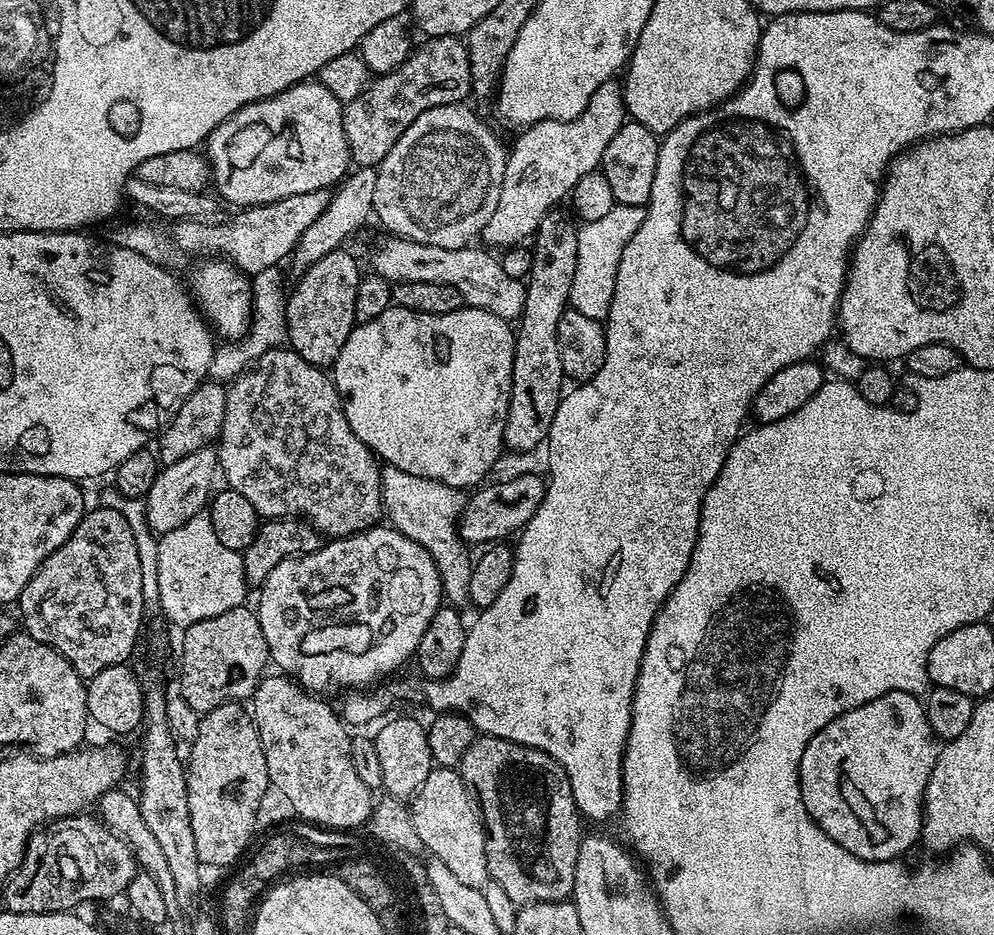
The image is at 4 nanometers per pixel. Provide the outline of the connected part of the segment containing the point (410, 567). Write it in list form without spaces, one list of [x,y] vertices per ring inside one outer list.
[[[391,526],[332,538],[317,552],[278,562],[259,585],[258,592],[258,615],[271,663],[313,694],[324,694],[327,688],[360,690],[398,671],[415,657],[418,642],[422,642],[422,634],[430,626],[430,618],[442,606],[441,582],[434,558]]]

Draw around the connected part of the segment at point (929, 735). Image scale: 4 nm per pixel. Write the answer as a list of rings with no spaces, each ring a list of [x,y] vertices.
[[[887,692],[874,698],[868,704],[863,704],[846,714],[836,716],[834,722],[830,722],[822,730],[818,730],[818,734],[814,734],[814,738],[810,738],[806,750],[802,750],[802,762],[800,763],[802,802],[812,821],[830,838],[834,838],[834,842],[838,842],[838,846],[842,846],[842,850],[850,850],[850,854],[863,860],[894,860],[903,857],[905,855],[903,852],[912,843],[917,843],[920,840],[920,827],[924,825],[924,791],[926,790],[926,782],[930,782],[930,774],[934,770],[934,762],[938,758],[940,750],[941,745],[926,718],[926,710],[921,697],[911,692]]]

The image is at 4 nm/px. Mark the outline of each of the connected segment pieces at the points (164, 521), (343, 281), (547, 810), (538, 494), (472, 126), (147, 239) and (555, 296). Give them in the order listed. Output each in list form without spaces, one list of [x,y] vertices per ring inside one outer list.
[[[200,448],[194,454],[179,459],[178,462],[165,465],[158,473],[154,484],[144,497],[144,510],[149,527],[156,534],[176,529],[200,512],[209,501],[212,478],[216,476],[218,461],[215,449]]]
[[[337,250],[326,254],[326,258],[318,258],[318,262],[307,265],[303,269],[304,277],[296,284],[296,289],[289,291],[284,306],[284,321],[288,327],[287,343],[306,362],[317,366],[330,366],[342,350],[346,338],[350,338],[353,328],[356,327],[356,315],[354,314],[354,298],[358,295],[358,282],[362,275],[362,269],[356,265],[356,260],[345,250]]]
[[[480,734],[470,750],[466,750],[458,771],[472,789],[484,817],[484,830],[488,833],[486,866],[490,879],[500,883],[517,906],[569,899],[574,890],[574,870],[578,866],[582,817],[564,767],[550,758],[550,754],[531,748],[529,744]]]
[[[524,472],[521,476],[512,476],[501,484],[485,483],[477,487],[467,497],[464,509],[459,520],[459,533],[461,539],[469,546],[482,544],[493,545],[497,542],[507,541],[508,532],[519,533],[520,529],[534,518],[538,506],[544,497],[546,480],[543,475],[535,476],[532,472]]]
[[[464,102],[434,106],[434,110],[426,110],[426,114],[418,114],[418,118],[406,126],[402,138],[390,146],[390,154],[382,158],[376,168],[372,210],[385,233],[430,246],[442,246],[446,250],[469,247],[475,241],[472,239],[483,233],[502,194],[502,178],[508,158],[505,145],[500,145],[499,138],[468,106]]]
[[[326,188],[318,190],[310,190],[310,194],[290,194],[290,198],[282,198],[278,202],[270,202],[269,204],[255,204],[253,208],[241,208],[233,211],[233,216],[221,219],[219,224],[203,224],[202,222],[194,222],[193,220],[178,220],[171,226],[161,226],[156,224],[120,224],[112,232],[110,237],[111,243],[116,244],[120,248],[126,250],[134,250],[134,254],[142,254],[150,262],[163,265],[164,260],[172,260],[176,256],[176,252],[180,256],[196,256],[192,258],[200,258],[205,254],[215,254],[217,257],[223,258],[230,264],[235,264],[244,274],[255,274],[266,268],[274,268],[283,265],[283,260],[293,255],[296,251],[296,243],[298,238],[306,230],[306,226],[318,218],[318,214],[322,214],[322,210],[326,210],[326,206],[332,201],[332,192]]]
[[[567,211],[545,214],[531,245],[532,265],[526,277],[524,313],[515,329],[512,393],[504,431],[505,449],[528,452],[547,441],[554,414],[558,414],[566,377],[558,354],[558,322],[569,307],[575,266],[578,265],[578,228]]]

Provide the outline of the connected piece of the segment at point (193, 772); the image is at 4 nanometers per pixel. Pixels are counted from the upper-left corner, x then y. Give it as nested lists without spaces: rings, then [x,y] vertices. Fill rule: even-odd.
[[[243,703],[223,704],[199,717],[196,741],[192,744],[192,757],[187,757],[188,801],[190,802],[190,827],[194,829],[194,850],[198,850],[201,865],[213,864],[223,869],[236,856],[251,831],[256,803],[270,792],[270,781],[266,770],[266,754],[249,709]]]

